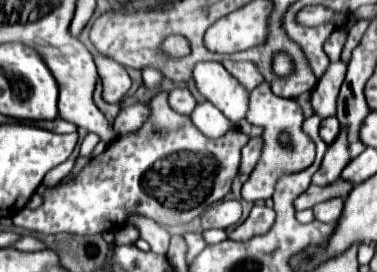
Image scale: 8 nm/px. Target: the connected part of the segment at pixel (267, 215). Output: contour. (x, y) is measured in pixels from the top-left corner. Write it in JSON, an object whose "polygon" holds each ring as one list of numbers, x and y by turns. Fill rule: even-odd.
{"polygon":[[252,207,248,219,240,227,236,227,230,233,230,237,234,241,246,241,246,239,250,239,254,235,262,235,262,233,266,233,272,227,274,217,276,217,274,215,274,209,268,209,268,207]]}

